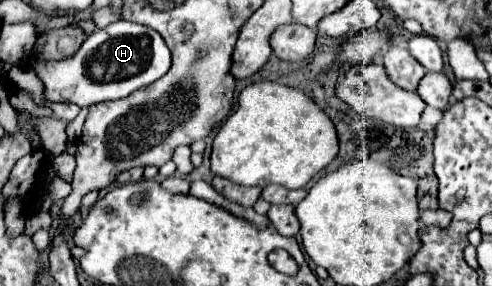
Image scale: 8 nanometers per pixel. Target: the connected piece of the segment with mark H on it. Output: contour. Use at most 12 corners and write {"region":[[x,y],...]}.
{"region":[[126,20],[34,62],[48,102],[82,108],[162,78],[162,36]]}

